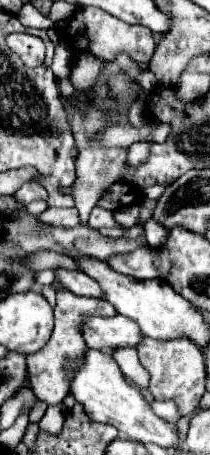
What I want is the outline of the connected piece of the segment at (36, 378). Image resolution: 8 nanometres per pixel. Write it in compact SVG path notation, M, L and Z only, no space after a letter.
M58 290L56 292L56 308L54 308L54 332L48 344L40 350L34 352L32 356L26 356L28 364L28 376L34 394L44 400L46 404L60 404L69 393L70 376L72 370L82 362L88 347L82 337L82 325L79 325L79 316L114 316L116 308L104 300L104 298L86 298L86 296L76 296L70 294L68 290Z

